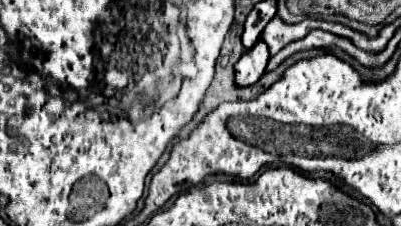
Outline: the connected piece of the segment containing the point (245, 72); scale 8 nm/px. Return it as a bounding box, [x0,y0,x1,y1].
[237,40,269,86]

